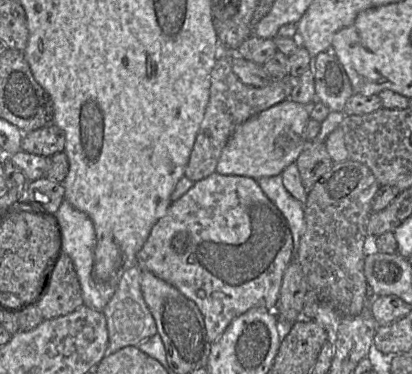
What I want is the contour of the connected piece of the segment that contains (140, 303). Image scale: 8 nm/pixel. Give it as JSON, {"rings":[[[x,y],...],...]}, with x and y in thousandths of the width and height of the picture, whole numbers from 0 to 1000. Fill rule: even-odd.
{"rings":[[[333,709],[299,725],[277,789],[248,832],[257,850],[265,906],[257,949],[308,925],[333,925],[383,890],[376,856],[342,781],[342,727]]]}

